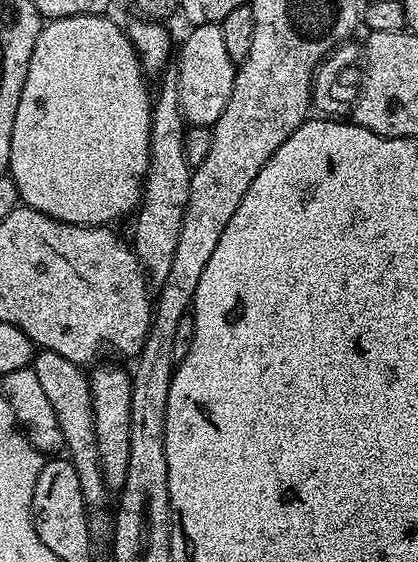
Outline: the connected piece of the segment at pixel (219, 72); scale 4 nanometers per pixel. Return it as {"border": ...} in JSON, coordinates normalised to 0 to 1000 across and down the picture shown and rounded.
{"border":[[[526,43],[467,44],[450,55],[455,59],[445,62],[443,77],[435,84],[431,78],[428,84],[428,101],[433,94],[433,105],[419,117],[433,203],[455,224],[498,222],[505,226],[519,217],[524,205],[533,205],[533,190],[543,190],[543,176],[553,176],[553,162],[567,139],[569,117],[553,105],[553,98],[543,94],[541,71],[533,69]]]}

